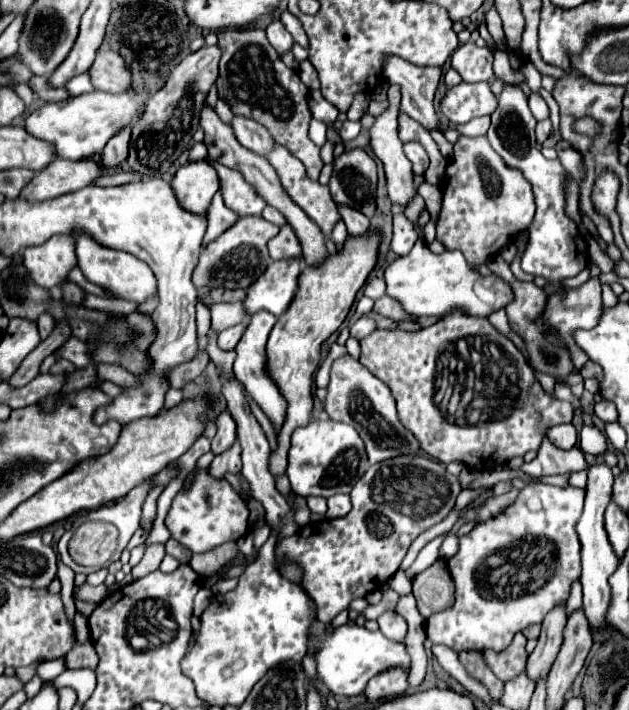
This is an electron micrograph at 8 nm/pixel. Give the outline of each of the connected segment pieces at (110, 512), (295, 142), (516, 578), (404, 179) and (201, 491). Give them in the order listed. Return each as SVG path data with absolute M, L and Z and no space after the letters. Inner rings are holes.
M149 482L139 484L137 488L133 488L121 502L113 504L113 506L101 506L97 510L91 510L85 518L93 518L93 520L103 520L103 522L111 522L119 528L119 548L117 548L117 558L119 554L125 550L129 538L133 536L133 532L139 528L139 518L141 518L141 504L147 498L149 492Z
M243 28L243 30L219 30L217 46L223 56L219 60L219 78L217 90L219 98L225 100L233 114L247 116L259 124L263 124L273 140L285 146L295 158L299 158L311 180L317 180L323 168L323 160L319 156L319 146L309 138L309 122L311 112L307 106L309 88L301 82L299 74L289 70L275 48L269 44L265 30L261 28Z
M533 484L531 488L523 488L523 492L519 492L517 500L505 508L501 514L497 514L495 518L487 520L487 522L477 522L477 526L463 538L459 538L459 552L449 558L447 562L447 568L449 568L449 574L455 582L455 604L443 612L437 612L433 614L431 618L427 618L427 624L425 624L425 632L427 632L427 638L433 642L433 644L445 644L449 648L453 648L455 652L463 652L463 650L487 650L487 648L493 648L495 652L501 652L505 650L513 636L517 632L521 632L525 626L529 624L535 624L535 622L543 622L545 614L557 606L559 602L565 602L569 598L569 590L571 590L571 582L579 578L579 572L581 572L581 564L579 564L579 534L575 532L575 524L579 522L579 516L583 512L583 496L585 496L585 490L581 488L557 488L557 486L549 486L549 484ZM525 586L541 586L537 588L535 592L527 592L525 594Z
M396 84L390 85L388 89L389 107L383 114L375 116L375 124L373 128L367 130L369 134L369 148L373 150L373 154L383 162L385 166L385 174L387 174L387 190L389 190L389 198L395 204L407 206L407 202L417 194L415 186L413 186L413 170L411 170L411 162L407 160L405 152L403 152L403 142L397 136L399 105L401 101L401 90Z
M207 470L197 472L193 488L179 492L173 498L169 514L165 518L171 536L193 552L209 552L225 542L235 542L249 530L249 510L241 496L225 480L211 478Z

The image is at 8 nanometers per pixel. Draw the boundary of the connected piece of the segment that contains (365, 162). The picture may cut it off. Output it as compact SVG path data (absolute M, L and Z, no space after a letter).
M355 148L335 160L335 170L329 182L331 196L337 204L347 204L373 218L377 210L377 164L363 150Z

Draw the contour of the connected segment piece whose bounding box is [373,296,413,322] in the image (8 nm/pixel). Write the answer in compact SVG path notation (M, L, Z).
M383 296L383 298L379 298L379 300L375 302L373 312L375 312L375 314L381 314L381 316L387 316L387 318L393 318L393 320L409 320L409 322L413 322L413 318L407 316L407 314L403 312L403 308L399 308L399 302L395 302L393 298L389 300L387 296Z

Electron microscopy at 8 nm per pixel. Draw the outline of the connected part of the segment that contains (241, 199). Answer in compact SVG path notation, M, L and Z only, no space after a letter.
M209 160L219 174L221 180L221 192L223 192L223 200L225 206L231 208L233 212L237 212L239 216L247 216L247 214L261 214L261 210L267 206L263 198L257 196L257 192L245 182L245 178L241 176L241 172L231 170L227 166L221 166L213 160Z

